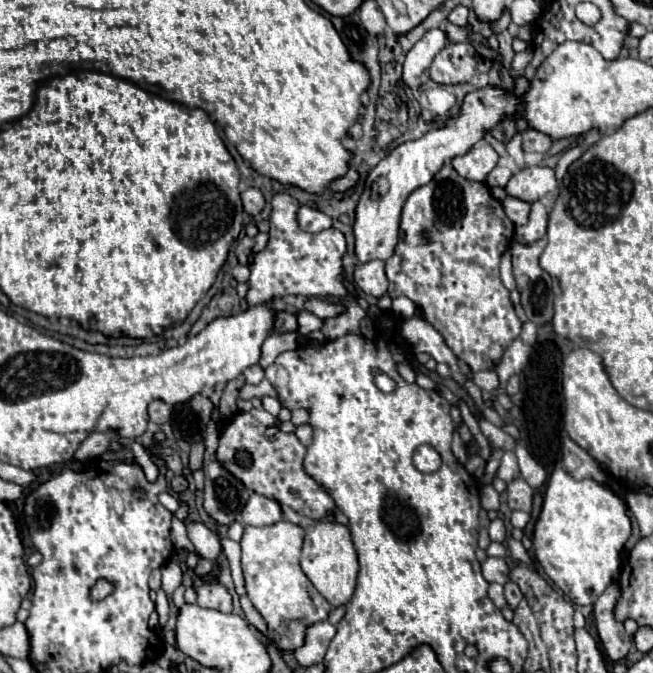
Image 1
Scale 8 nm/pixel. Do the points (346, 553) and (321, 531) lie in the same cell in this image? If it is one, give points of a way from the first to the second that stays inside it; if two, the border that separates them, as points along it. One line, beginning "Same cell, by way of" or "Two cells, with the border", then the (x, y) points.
Same cell, by way of (344, 556)

